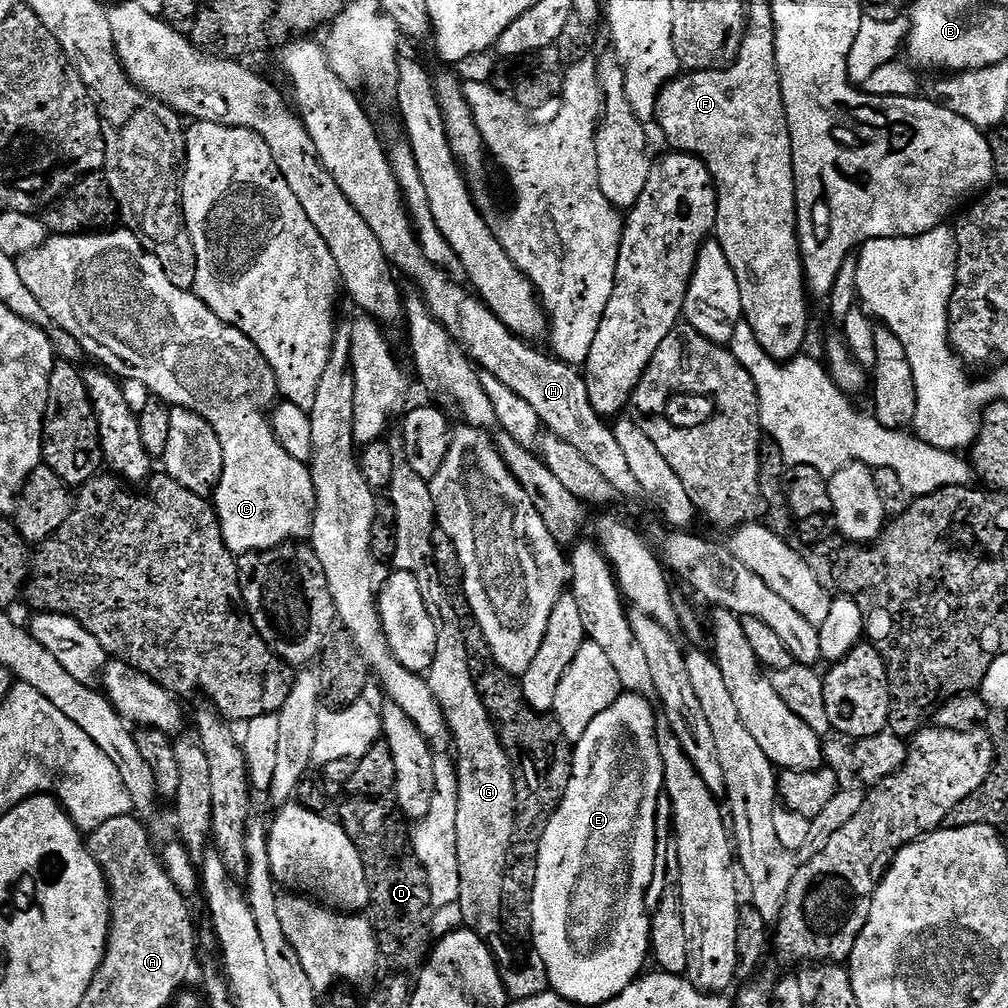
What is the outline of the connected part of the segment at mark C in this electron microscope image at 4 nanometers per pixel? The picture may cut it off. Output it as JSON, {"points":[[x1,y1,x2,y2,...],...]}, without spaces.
{"points":[[101,230,79,236,52,234,42,246,38,246,38,250,30,250,30,254,19,257,16,265,22,283,29,288,30,294,34,294,34,298,38,298,38,302,42,302,42,310,46,310,53,325,59,331,73,336,79,342,80,351,85,357,93,356,100,363,97,365,103,366,111,375,121,381,142,382,147,386,151,395,164,400,172,408,185,408,191,412,198,412,202,418,206,418,206,422,210,422,210,426,214,426,214,434,218,434,218,442,222,442,222,454,224,455,222,478,214,493,214,507,216,517,220,519,222,536,232,553,267,552,268,549,279,548,282,544,303,541,311,533,316,514,316,491,312,473,308,464,298,462,298,458,290,458,290,454,286,454,286,450,282,450,280,439,276,437,276,432,272,428,270,413,277,403,278,389,276,375,270,362,266,362,266,358,262,358,262,350,258,350,258,346,254,346,254,342,250,342,250,338,246,338,246,334,242,334,242,330,222,322,222,318,218,318,218,314,214,314,214,310,210,310,210,306,206,306,197,298,195,291,174,286,174,282,170,282,170,278,166,278,166,270,162,266,162,262,158,262,158,258,154,258,154,254,144,251,144,245,140,243,139,235,135,231]]}

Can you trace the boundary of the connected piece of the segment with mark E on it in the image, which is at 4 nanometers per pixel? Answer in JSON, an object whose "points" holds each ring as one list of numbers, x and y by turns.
{"points":[[624,692,609,708,602,710,602,714,594,718,594,722,590,722,586,734,574,744,570,786,566,786,566,794,554,818,550,818,550,826,546,826,546,834,542,834,542,842,538,850,538,878,534,878,534,890,532,891,534,922,530,944,536,947,535,955,539,960,546,962,546,974,551,991,574,1006,580,1006,580,1004,603,1006,607,1000,620,996,622,990,629,988,645,971,644,963,649,963,650,960,652,927,646,900,650,896,652,884,657,879,658,817,656,818,656,815,662,812,661,797,665,795,664,763,662,754,658,750,658,738,656,737,658,712,654,704,654,709,652,709,652,704,653,701,647,696,636,696,632,692]]}

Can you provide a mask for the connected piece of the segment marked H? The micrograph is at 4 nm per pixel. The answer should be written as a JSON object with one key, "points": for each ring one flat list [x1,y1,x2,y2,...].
{"points":[[301,38,283,49,284,72,296,95,295,111,303,120,310,138,314,138,314,146,318,146,318,158,322,158,334,182,338,182,342,194,350,198,354,210,366,218,366,226,374,230,374,238,382,242,389,264,415,282,433,318,449,332,474,365,494,375,525,399,538,414,541,425,551,435,562,438,562,442,570,442,570,446,574,446,574,450,578,450,578,454,606,478,609,489,622,496,639,497,642,489,638,486,638,478,634,478,626,462,626,453,622,446,618,446,618,438,609,421,590,406,590,394,583,375,573,365,563,364,547,351,540,352,514,335,478,296,462,282,462,285,456,282,447,269,437,267,422,254,408,205,388,160,389,149,380,141,367,110,356,97,359,95,338,78,327,51,314,41]]}

